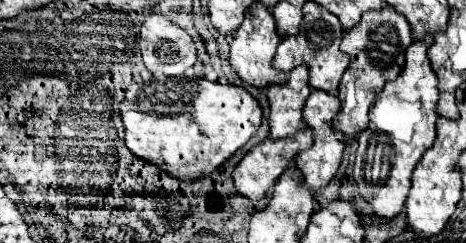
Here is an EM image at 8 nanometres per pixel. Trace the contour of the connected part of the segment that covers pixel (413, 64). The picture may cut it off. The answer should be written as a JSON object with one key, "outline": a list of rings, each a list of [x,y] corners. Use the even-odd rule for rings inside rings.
{"outline":[[[425,38],[423,42],[413,42],[407,48],[403,72],[375,98],[369,110],[369,128],[357,138],[359,148],[355,154],[353,180],[361,198],[371,204],[373,216],[387,222],[403,212],[411,188],[411,174],[425,150],[435,142],[435,102],[439,98],[439,90],[435,74],[427,62],[427,50],[431,44],[433,38]]]}

